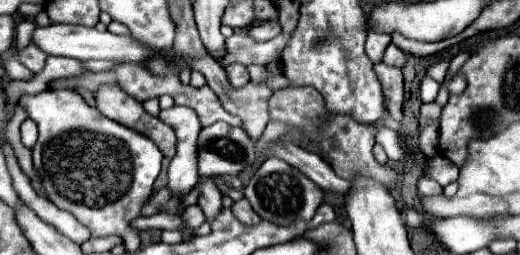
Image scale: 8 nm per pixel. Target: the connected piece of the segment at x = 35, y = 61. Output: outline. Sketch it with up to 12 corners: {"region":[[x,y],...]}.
{"region":[[36,44],[24,48],[20,62],[34,74],[44,68],[48,54]]}

